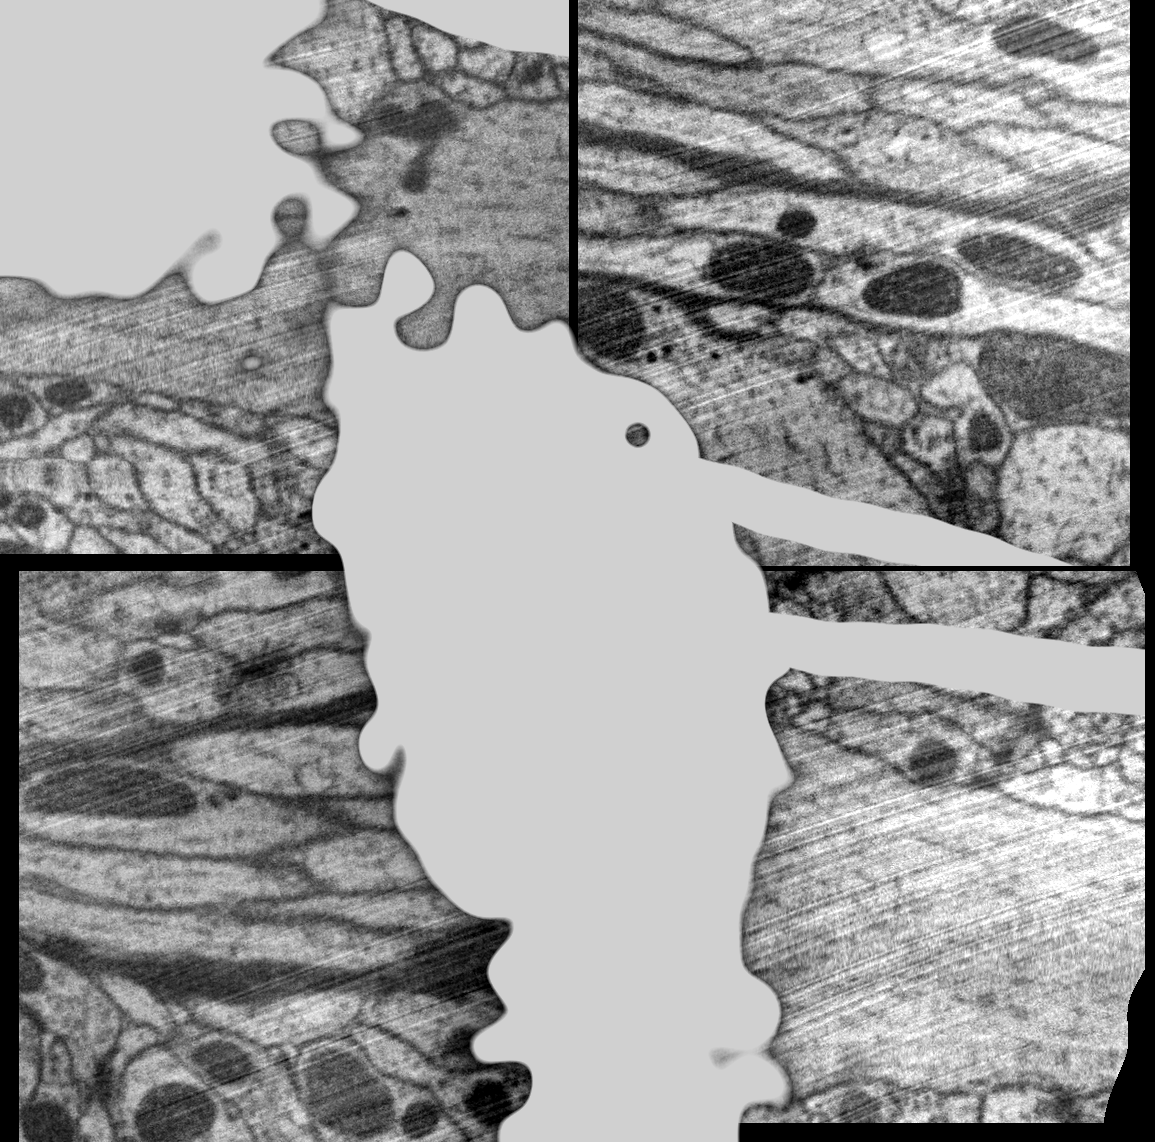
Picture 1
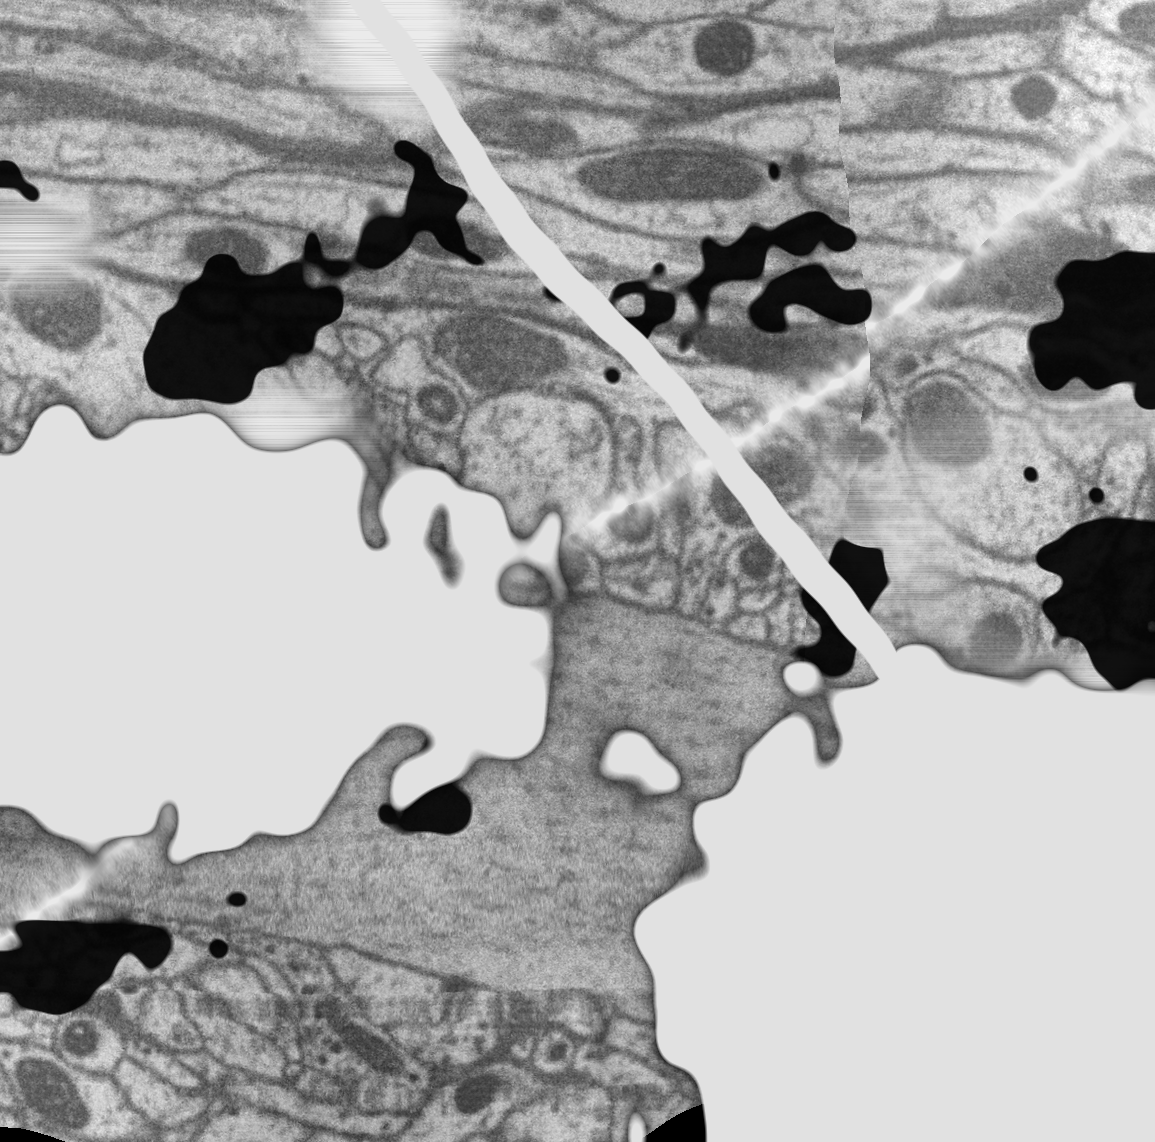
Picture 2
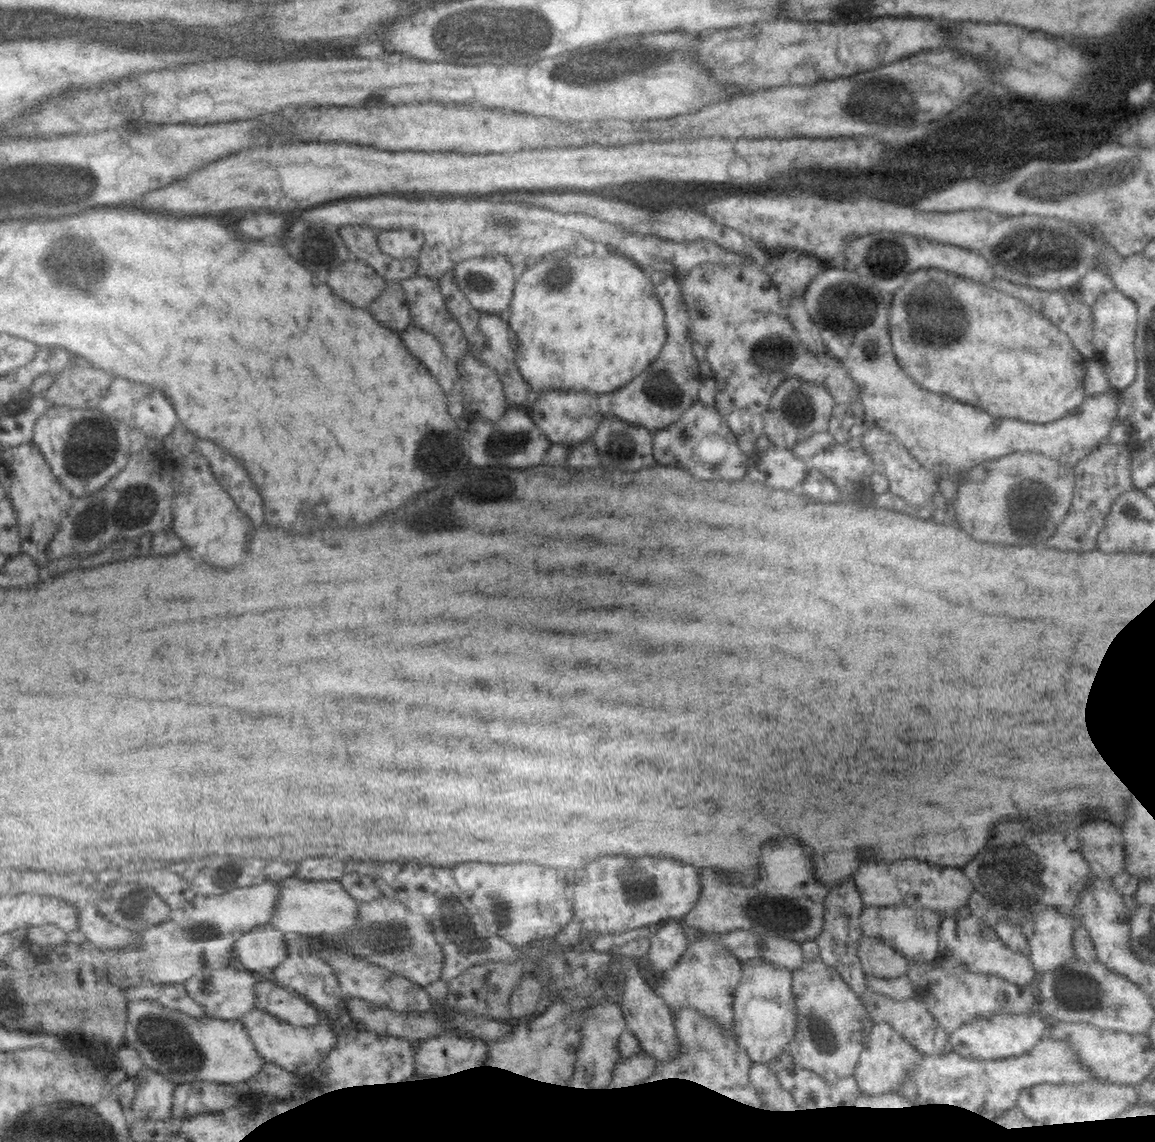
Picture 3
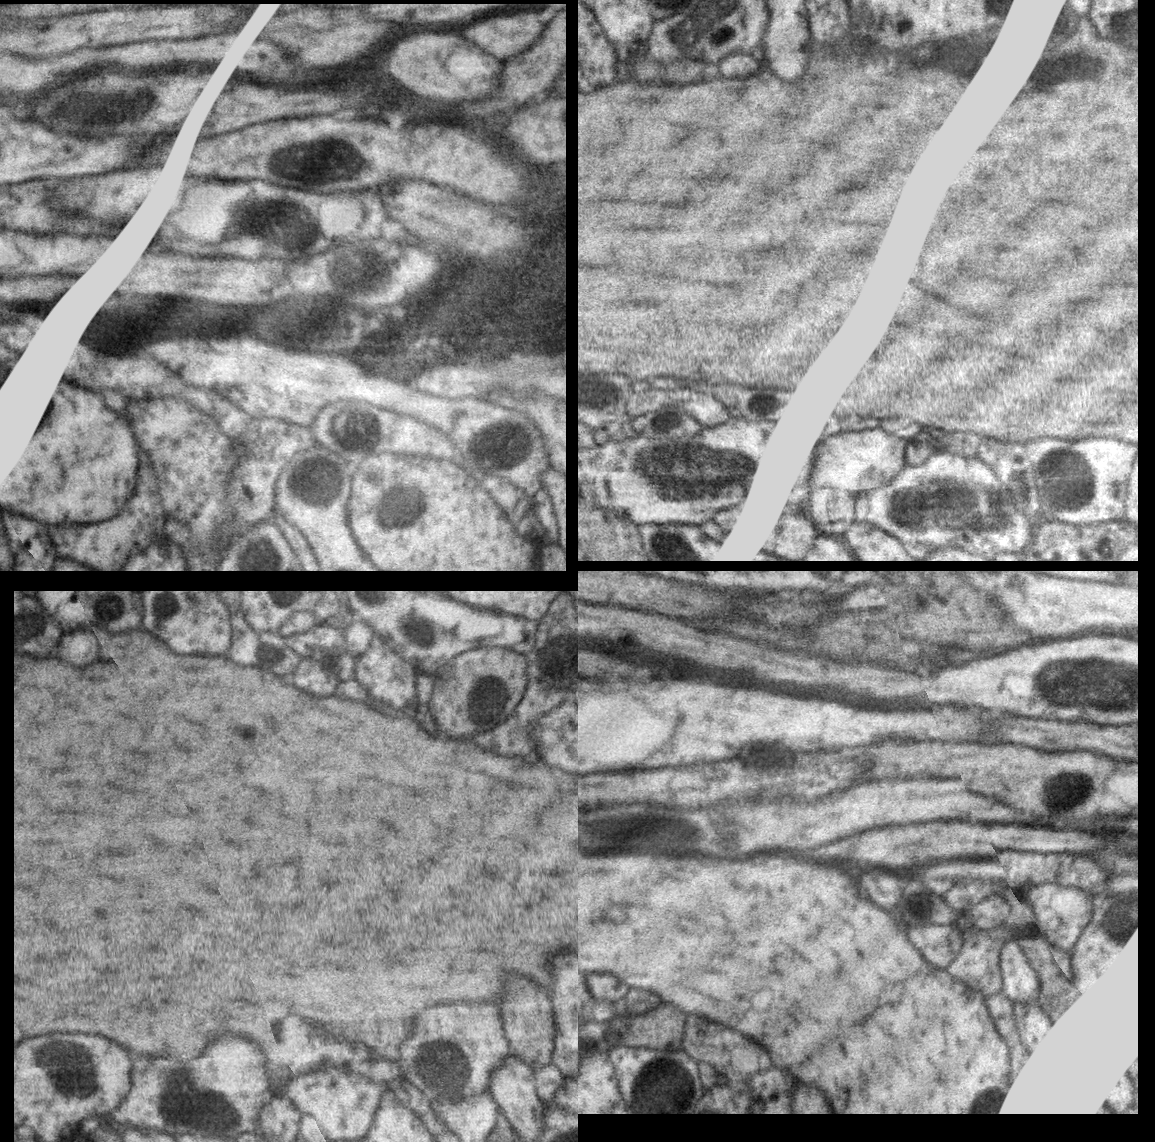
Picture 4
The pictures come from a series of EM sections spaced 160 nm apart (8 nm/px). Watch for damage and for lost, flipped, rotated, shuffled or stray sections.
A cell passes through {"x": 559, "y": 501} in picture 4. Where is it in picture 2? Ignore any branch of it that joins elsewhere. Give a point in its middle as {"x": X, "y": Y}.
{"x": 1127, "y": 464}

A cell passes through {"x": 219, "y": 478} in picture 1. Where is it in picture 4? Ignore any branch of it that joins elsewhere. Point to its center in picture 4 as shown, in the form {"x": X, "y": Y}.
{"x": 855, "y": 461}

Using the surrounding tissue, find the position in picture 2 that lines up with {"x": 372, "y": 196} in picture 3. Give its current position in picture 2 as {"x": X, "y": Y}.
{"x": 356, "y": 289}

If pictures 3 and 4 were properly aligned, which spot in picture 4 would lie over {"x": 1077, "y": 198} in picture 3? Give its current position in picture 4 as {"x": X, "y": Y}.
{"x": 555, "y": 395}

